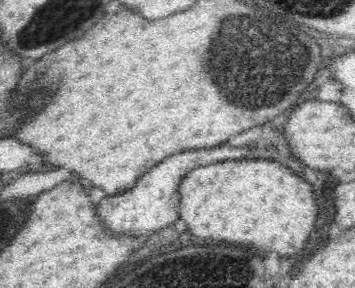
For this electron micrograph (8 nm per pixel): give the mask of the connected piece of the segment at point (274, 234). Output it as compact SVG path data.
M234 159L190 170L178 185L179 221L186 221L196 237L210 237L238 245L256 245L256 249L276 251L282 257L294 255L304 247L310 237L314 237L318 220L318 201L312 185L302 181L288 167L262 159Z

